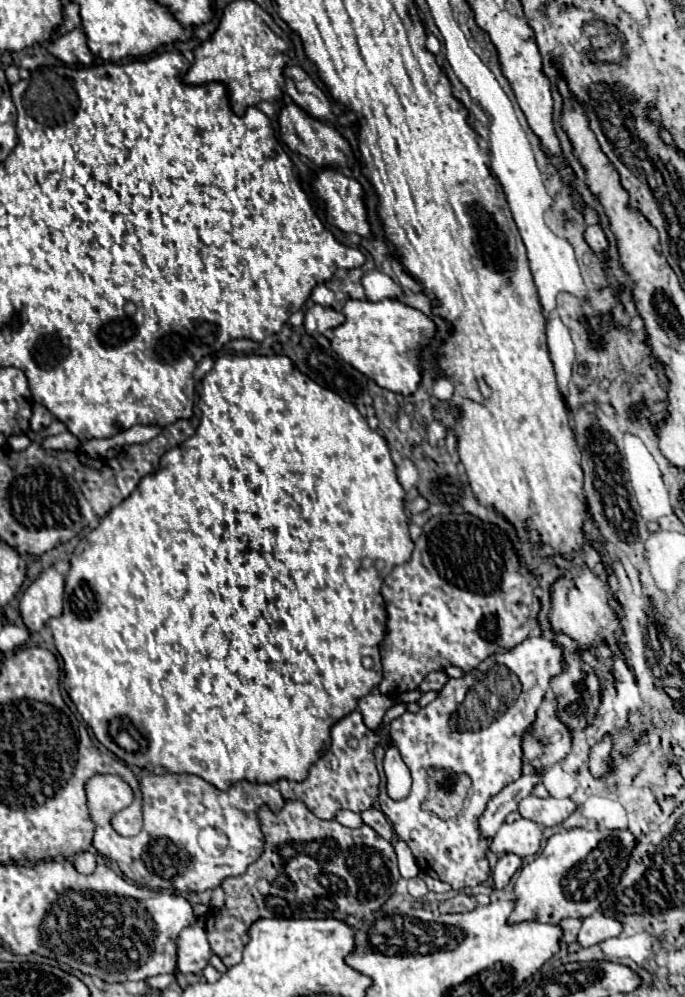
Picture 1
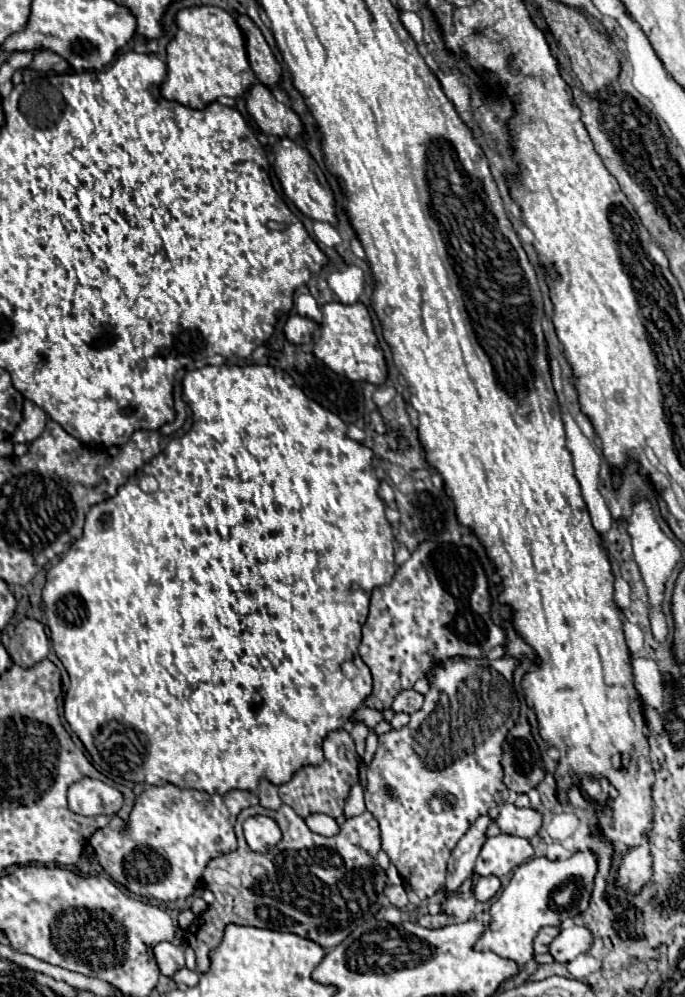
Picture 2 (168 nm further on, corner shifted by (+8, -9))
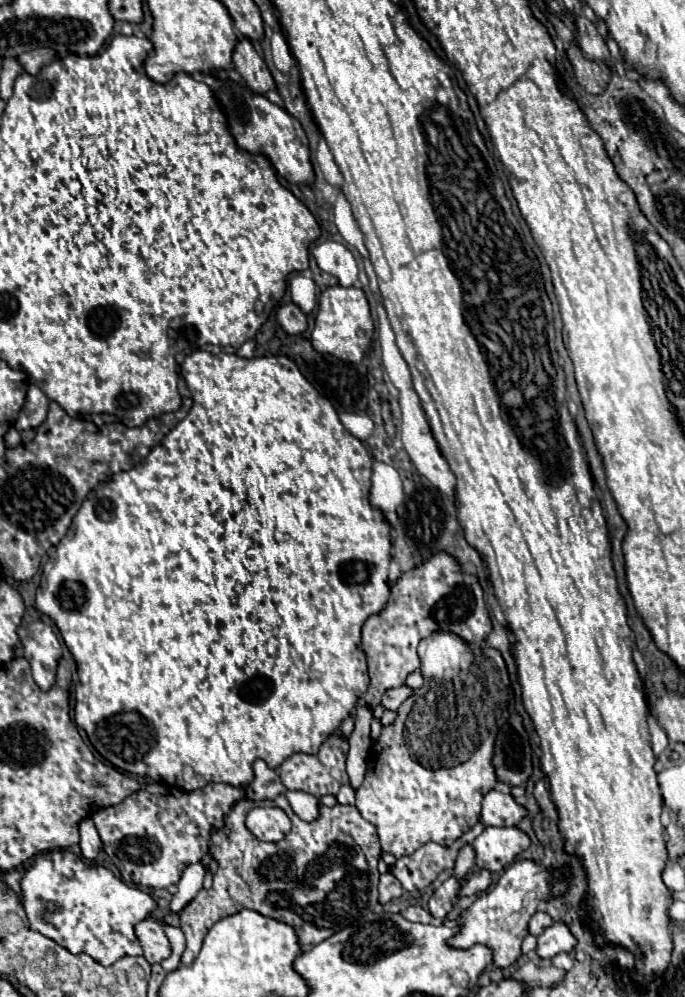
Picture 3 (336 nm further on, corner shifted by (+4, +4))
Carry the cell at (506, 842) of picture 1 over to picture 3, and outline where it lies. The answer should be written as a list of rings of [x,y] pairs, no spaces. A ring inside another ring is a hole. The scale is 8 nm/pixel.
[[[489,826],[473,842],[477,866],[487,868],[491,872],[503,870],[517,858],[517,854],[527,850],[529,844],[531,844],[529,836],[517,826],[513,828]]]

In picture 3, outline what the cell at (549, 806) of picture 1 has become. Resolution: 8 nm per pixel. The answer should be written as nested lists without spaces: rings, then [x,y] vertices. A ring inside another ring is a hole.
[[[491,790],[483,798],[481,818],[487,826],[517,826],[527,816],[527,808],[517,804],[511,794]]]

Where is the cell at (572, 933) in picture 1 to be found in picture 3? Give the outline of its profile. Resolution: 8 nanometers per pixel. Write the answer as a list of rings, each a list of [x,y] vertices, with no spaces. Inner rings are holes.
[[[537,912],[533,914],[533,918],[529,920],[529,932],[533,936],[539,936],[545,928],[549,928],[553,924],[553,918],[547,912]]]

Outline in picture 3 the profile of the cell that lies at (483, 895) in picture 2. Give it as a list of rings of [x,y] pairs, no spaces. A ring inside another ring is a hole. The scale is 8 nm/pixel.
[[[479,870],[475,874],[471,874],[463,884],[459,894],[461,896],[471,896],[471,894],[481,894],[485,890],[489,890],[491,886],[491,872],[489,870]]]

